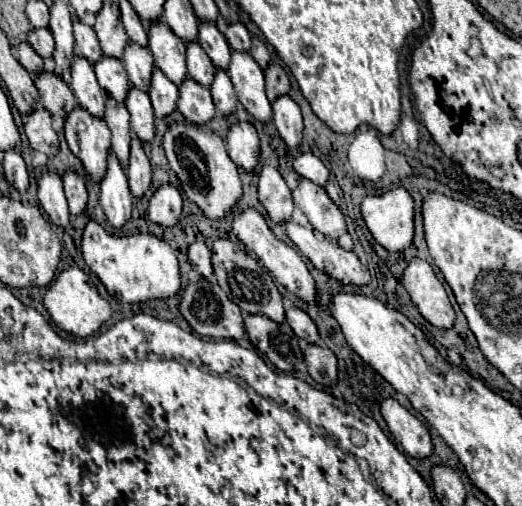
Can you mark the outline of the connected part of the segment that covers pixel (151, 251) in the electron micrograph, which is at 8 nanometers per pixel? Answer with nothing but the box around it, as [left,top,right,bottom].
[82,218,180,302]

